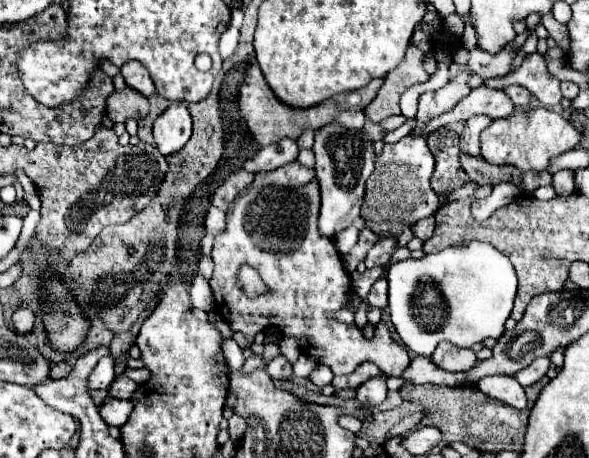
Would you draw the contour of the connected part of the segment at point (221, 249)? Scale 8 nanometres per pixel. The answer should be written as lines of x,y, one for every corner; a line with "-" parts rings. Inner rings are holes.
294,161
276,171
256,175
254,183
248,189
244,189
244,193
240,193
240,197
236,197
236,201
232,203
232,209
228,211
226,217
226,231
214,239
212,247
214,275
210,279
210,287
214,291
220,315
230,323
234,331
240,331
250,345
254,343
256,333
264,331
264,327
278,327
284,333
284,337
298,337
300,347
304,347
306,355
312,357
316,363
328,365
334,375
348,375
362,361
376,363
390,377
402,375
402,371
410,365
408,351
400,347
396,341
392,341
388,319
381,318
373,338
366,339
356,325
346,325
334,317
338,309
344,309
344,303
350,297
352,287
350,287
350,275
342,265
342,257
334,247
334,241
318,231
318,213
320,213
320,187
314,169
302,167
298,161
-
244,263
252,265
260,273
262,281
268,287
268,293
248,299
240,289
236,289
236,271

